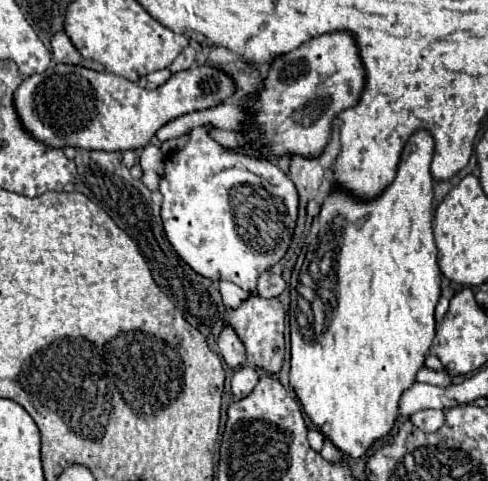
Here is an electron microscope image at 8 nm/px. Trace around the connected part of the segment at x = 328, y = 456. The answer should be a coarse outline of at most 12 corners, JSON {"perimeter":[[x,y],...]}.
{"perimeter":[[324,441],[320,455],[330,463],[340,461],[340,451],[330,443]]}

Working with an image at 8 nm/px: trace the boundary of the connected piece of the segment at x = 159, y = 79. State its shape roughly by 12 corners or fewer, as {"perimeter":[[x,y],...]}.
{"perimeter":[[168,69],[148,73],[138,81],[144,89],[156,89],[170,79]]}

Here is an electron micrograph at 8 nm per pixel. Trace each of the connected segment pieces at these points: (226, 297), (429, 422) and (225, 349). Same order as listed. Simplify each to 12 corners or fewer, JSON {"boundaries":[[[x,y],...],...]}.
{"boundaries":[[[218,281],[226,307],[238,307],[250,293],[230,281]],[[440,409],[414,413],[410,421],[424,433],[444,425]],[[228,327],[218,337],[218,351],[228,367],[246,365],[246,351]]]}

